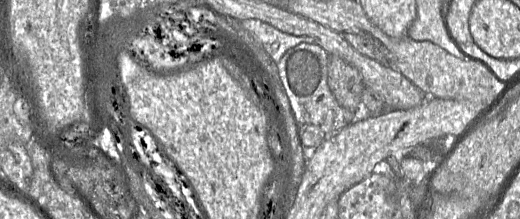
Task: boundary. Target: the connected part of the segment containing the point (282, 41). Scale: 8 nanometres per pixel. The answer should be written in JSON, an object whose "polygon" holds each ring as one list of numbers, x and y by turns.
{"polygon":[[244,19,241,24,262,45,276,64,289,49,301,43,315,44,313,38,281,32,257,19]]}

